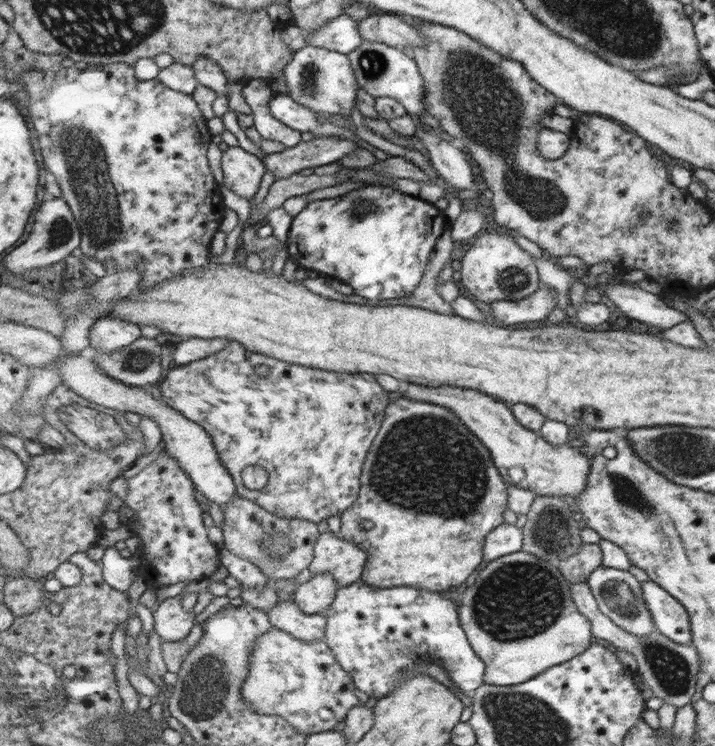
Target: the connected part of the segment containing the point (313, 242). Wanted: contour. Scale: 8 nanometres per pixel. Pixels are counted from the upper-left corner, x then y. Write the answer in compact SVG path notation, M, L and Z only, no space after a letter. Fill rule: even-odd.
M364 186L337 197L309 202L304 210L294 217L288 236L287 251L298 267L317 271L323 277L339 279L351 286L351 290L357 296L369 300L405 297L409 296L423 276L429 253L443 230L443 224L443 212L439 212L423 200L417 200L415 196L395 192L388 186ZM360 202L372 202L374 209L359 214L356 208Z

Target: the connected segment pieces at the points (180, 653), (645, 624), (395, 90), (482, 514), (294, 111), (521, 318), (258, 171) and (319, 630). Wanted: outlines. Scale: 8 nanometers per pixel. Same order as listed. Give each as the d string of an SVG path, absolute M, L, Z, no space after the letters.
M196 624L190 635L179 642L163 641L160 645L162 660L170 673L179 674L185 660L194 646L203 638L204 630L201 624Z
M599 565L588 574L585 581L598 610L617 626L636 637L645 637L649 633L656 632L650 610L646 607L646 600L643 598L643 590L639 590L639 582L629 572L623 572L623 567L615 569Z
M363 41L358 49L349 54L350 67L353 68L357 86L374 98L391 97L403 105L406 114L423 116L428 113L424 107L424 90L419 70L414 58L405 54L400 48L391 47L386 43Z
M400 396L387 405L387 418L383 417L382 421L383 430L379 430L379 438L374 438L375 446L370 446L371 454L366 454L367 466L362 466L363 490L358 490L358 499L345 513L338 516L340 519L340 531L337 535L340 539L345 539L346 542L353 543L355 547L361 548L367 554L366 564L359 578L361 582L383 588L411 586L435 591L448 590L451 586L459 587L459 584L469 576L469 572L473 572L481 564L483 538L486 538L487 534L503 524L501 512L505 510L505 504L507 504L508 484L504 482L501 478L501 473L494 466L494 461L490 457L490 451L482 445L482 442L479 442L479 439L470 432L470 429L447 407Z
M276 94L276 96L269 101L269 108L271 114L277 118L277 120L281 120L281 122L287 124L287 126L291 126L301 133L311 132L311 134L315 134L316 137L341 137L343 139L353 140L353 142L359 144L360 148L371 152L373 157L380 161L392 156L355 138L356 135L349 129L333 126L328 123L328 121L323 121L321 124L321 118L324 119L325 117L328 117L329 114L315 112L314 110L299 104L289 94Z
M540 287L527 298L490 302L490 313L487 313L487 316L490 321L501 322L503 325L544 320L555 307L555 298L555 291L550 293Z
M229 147L221 159L224 184L237 196L251 199L265 176L266 163L240 147Z
M288 595L281 597L279 605L273 608L269 616L275 627L293 634L303 642L315 642L326 638L325 614L309 615L303 612L295 600L289 602Z

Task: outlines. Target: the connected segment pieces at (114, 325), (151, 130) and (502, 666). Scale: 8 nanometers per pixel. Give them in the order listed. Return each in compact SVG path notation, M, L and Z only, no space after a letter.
M100 317L91 326L90 352L113 353L133 345L141 336L137 323L117 317Z
M119 62L83 72L77 68L57 70L57 74L53 74L50 96L47 96L47 76L43 72L29 69L22 82L29 86L35 98L35 110L45 110L43 114L49 118L47 126L61 126L61 130L49 132L47 138L47 126L39 122L43 146L47 146L45 164L49 172L57 176L65 192L63 198L67 198L82 232L79 252L100 263L112 258L116 261L115 272L143 272L139 288L143 291L183 275L187 270L207 266L215 235L228 208L221 200L209 166L207 150L213 135L197 99L165 86L160 80L139 79L135 67Z
M524 551L511 552L485 564L464 588L458 607L468 642L485 663L485 682L495 686L513 686L531 680L551 666L567 662L589 648L590 621L577 610L570 597L570 582L554 563Z

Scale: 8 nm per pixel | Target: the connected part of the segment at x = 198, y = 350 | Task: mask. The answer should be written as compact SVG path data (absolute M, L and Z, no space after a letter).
M190 338L173 346L175 366L186 365L221 352L231 340L228 338Z

